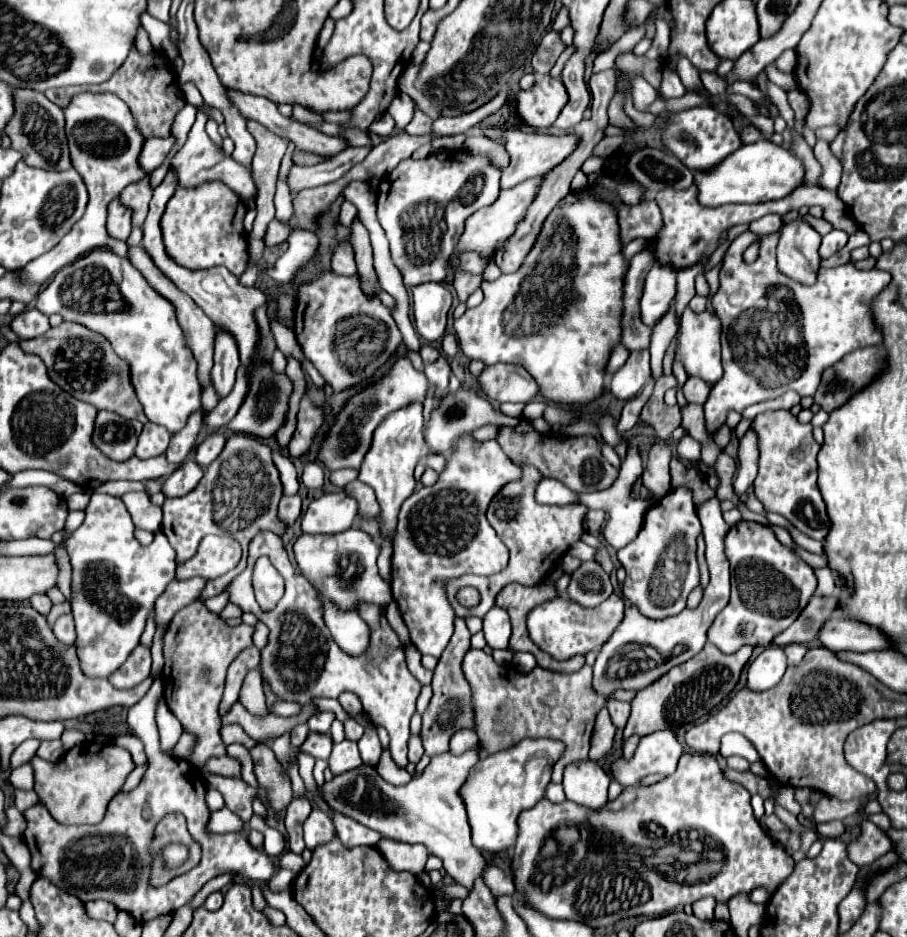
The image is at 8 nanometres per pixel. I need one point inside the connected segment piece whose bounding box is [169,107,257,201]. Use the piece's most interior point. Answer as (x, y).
(199, 161)

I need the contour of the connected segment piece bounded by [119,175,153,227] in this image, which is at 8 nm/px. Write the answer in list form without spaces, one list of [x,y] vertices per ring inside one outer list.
[[[149,175],[139,181],[139,185],[129,185],[119,201],[131,211],[131,221],[133,221],[133,227],[143,227],[143,221],[145,221],[145,215],[147,215],[147,207],[149,207],[149,201],[151,201],[151,189],[149,189]]]

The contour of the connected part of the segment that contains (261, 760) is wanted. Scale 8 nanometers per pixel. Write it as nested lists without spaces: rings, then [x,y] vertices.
[[[263,743],[255,745],[251,749],[251,755],[255,761],[257,781],[261,789],[265,789],[267,793],[267,803],[275,813],[279,813],[291,803],[291,797],[293,797],[291,779],[283,773],[283,767],[279,765],[275,753],[267,745]]]

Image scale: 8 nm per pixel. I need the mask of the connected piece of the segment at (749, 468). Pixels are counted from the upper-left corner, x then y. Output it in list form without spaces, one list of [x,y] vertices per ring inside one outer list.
[[[751,429],[747,431],[747,435],[741,439],[739,445],[739,457],[737,457],[737,477],[733,483],[735,495],[743,495],[749,491],[749,487],[753,487],[755,475],[757,475],[757,441],[755,441],[755,433],[751,433]]]

